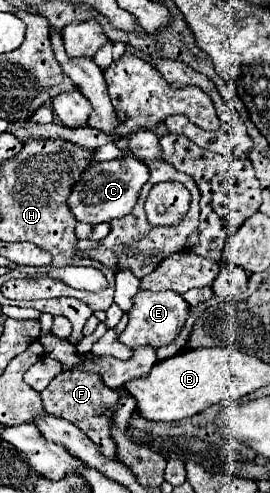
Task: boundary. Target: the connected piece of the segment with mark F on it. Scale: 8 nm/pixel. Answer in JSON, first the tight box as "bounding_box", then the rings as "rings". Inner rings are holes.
{"bounding_box":[41,371,119,459],"rings":[[[63,371],[49,384],[47,389],[41,391],[43,407],[47,413],[63,417],[79,427],[107,459],[117,459],[115,455],[115,441],[111,437],[111,417],[119,403],[119,391],[105,385],[101,375],[97,373],[83,373],[83,371]]]}

